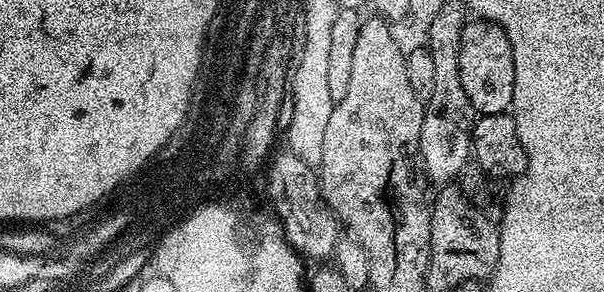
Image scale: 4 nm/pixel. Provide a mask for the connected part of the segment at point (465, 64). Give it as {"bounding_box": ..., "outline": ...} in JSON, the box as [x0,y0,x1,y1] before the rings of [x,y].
{"bounding_box":[457,20,513,115],"outline":[[[467,20],[457,56],[461,86],[476,115],[506,114],[513,100],[513,48],[509,36],[495,22]]]}

